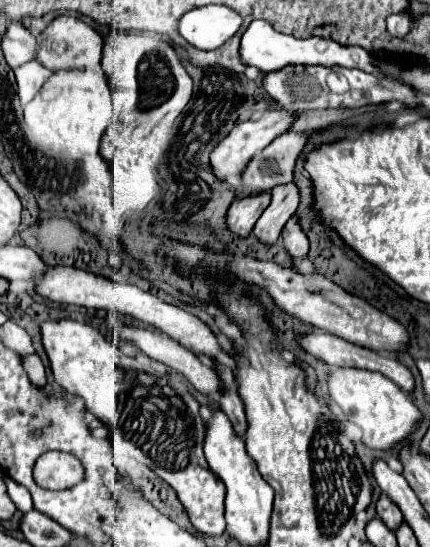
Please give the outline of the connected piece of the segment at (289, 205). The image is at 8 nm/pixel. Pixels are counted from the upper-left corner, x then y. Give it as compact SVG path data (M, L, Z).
M290 182L288 186L276 186L276 190L272 190L270 206L264 210L264 214L260 216L252 232L258 238L258 242L266 246L276 244L284 224L294 216L298 202L300 202L300 196L294 182Z

